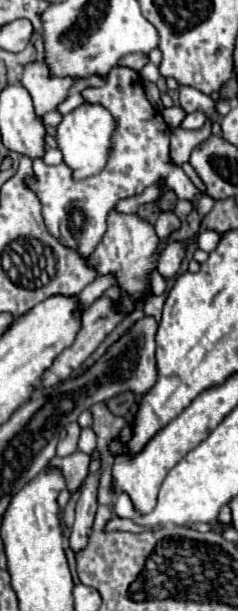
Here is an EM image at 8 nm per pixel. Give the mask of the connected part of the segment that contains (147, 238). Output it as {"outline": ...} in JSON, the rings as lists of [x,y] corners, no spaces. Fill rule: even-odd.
{"outline":[[[115,208],[109,212],[107,230],[101,242],[95,246],[95,250],[87,256],[87,266],[95,268],[97,276],[105,274],[115,276],[115,286],[121,290],[119,300],[113,302],[113,308],[117,312],[131,314],[137,308],[137,302],[145,302],[151,296],[149,274],[159,264],[157,246],[159,236],[155,234],[155,228],[147,220],[141,220],[137,214],[121,214]]]}

